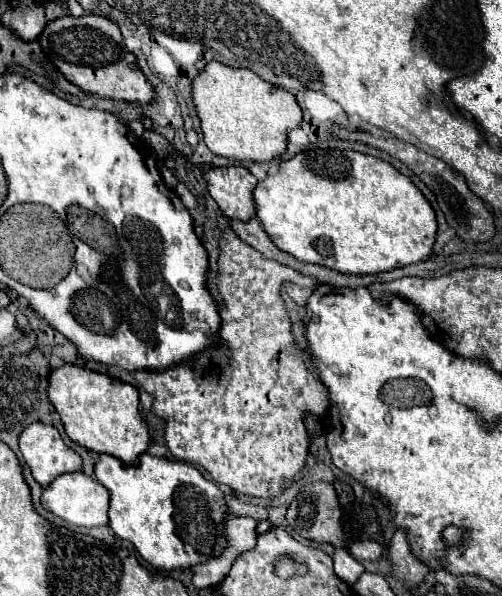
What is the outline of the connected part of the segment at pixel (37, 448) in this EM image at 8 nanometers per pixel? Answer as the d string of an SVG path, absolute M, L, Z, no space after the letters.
M33 422L21 432L19 450L31 470L31 476L43 488L49 486L59 474L81 470L81 458L65 446L53 426L43 422Z

